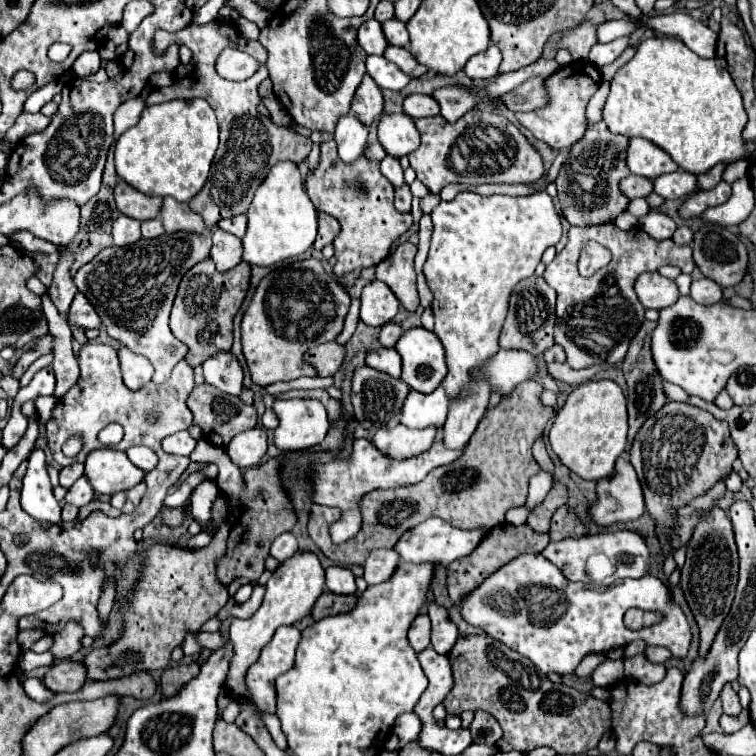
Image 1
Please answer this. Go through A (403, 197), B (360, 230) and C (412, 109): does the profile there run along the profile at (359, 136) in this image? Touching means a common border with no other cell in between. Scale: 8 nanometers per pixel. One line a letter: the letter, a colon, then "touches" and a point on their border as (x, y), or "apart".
A: apart
B: touches (341, 158)
C: apart

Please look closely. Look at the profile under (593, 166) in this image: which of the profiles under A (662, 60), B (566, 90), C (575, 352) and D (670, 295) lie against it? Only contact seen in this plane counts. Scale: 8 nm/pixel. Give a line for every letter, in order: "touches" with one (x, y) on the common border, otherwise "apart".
A: touches (613, 132)
B: touches (581, 138)
C: touches (592, 224)
D: apart

